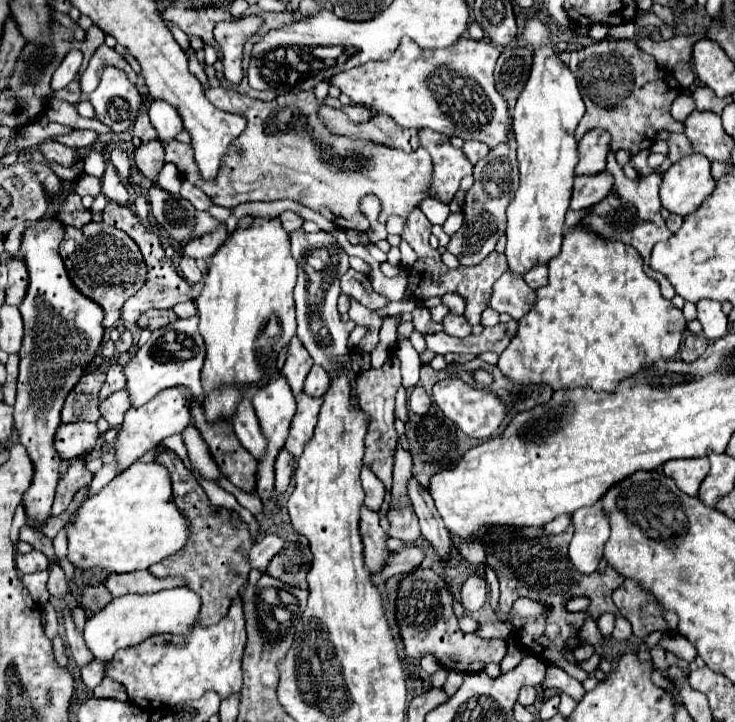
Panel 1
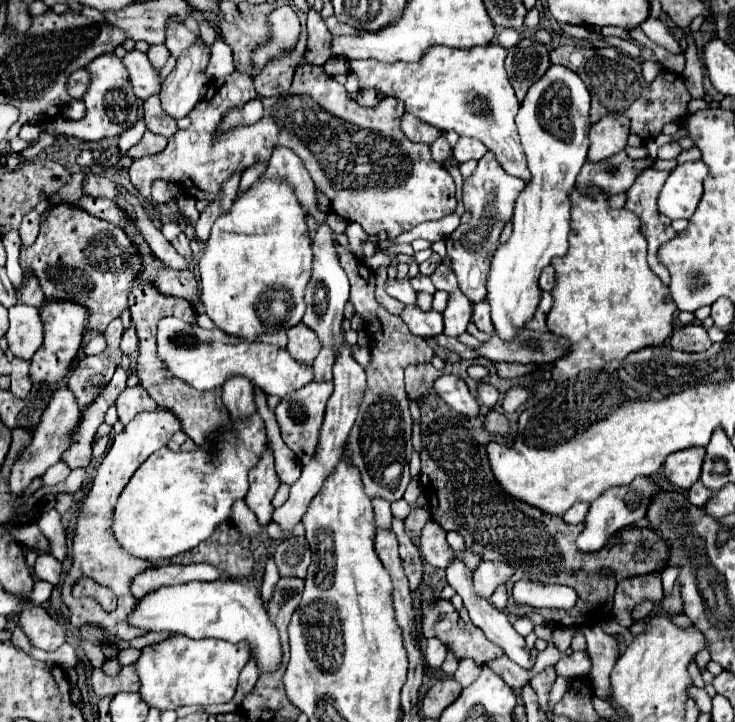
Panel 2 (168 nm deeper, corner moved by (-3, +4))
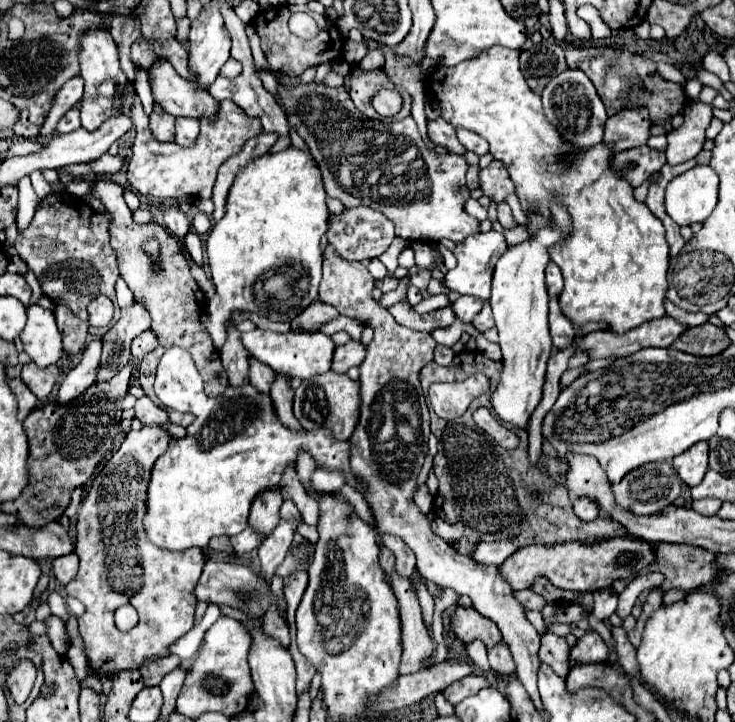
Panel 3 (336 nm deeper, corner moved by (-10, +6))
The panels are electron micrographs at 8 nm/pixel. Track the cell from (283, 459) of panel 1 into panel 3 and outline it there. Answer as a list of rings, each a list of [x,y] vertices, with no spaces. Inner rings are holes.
[[[285,499],[283,501],[283,505],[280,507],[280,518],[293,519],[293,521],[299,519],[299,509],[295,507],[295,503],[291,499]]]

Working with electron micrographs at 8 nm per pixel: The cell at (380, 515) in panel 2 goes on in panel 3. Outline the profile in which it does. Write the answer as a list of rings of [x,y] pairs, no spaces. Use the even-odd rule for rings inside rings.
[[[383,533],[383,545],[387,549],[391,549],[397,557],[397,573],[401,577],[411,577],[411,573],[415,571],[415,553],[411,549],[407,549],[407,545],[403,543],[403,539],[395,537],[395,535],[389,535],[389,533]]]

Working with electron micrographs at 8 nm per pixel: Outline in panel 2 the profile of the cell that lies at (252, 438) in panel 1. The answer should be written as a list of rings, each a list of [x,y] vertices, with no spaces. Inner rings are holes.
[[[236,375],[236,379],[228,379],[228,383],[224,383],[222,401],[232,419],[244,419],[256,411],[252,383],[248,383],[242,375]]]

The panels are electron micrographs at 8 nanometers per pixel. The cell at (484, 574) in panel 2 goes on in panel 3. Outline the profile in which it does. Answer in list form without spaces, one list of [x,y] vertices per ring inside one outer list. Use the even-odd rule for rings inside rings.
[[[629,537],[607,539],[595,545],[585,543],[561,543],[561,545],[531,545],[515,551],[507,561],[499,565],[499,575],[503,581],[511,585],[511,589],[529,589],[537,575],[545,575],[555,587],[571,589],[571,591],[601,591],[609,589],[615,579],[629,579],[641,573],[649,561],[653,559],[653,551],[649,543]]]

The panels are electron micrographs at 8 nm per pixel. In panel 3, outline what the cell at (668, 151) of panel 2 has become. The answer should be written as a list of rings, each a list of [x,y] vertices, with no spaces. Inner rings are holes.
[[[689,103],[683,111],[683,125],[679,129],[673,129],[667,133],[667,163],[683,163],[687,159],[693,159],[705,143],[705,129],[709,127],[713,113],[711,105],[705,103]]]

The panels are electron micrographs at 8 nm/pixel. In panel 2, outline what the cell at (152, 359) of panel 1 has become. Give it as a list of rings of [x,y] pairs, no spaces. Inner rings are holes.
[[[164,317],[158,321],[158,355],[166,363],[168,371],[200,391],[210,391],[234,375],[244,375],[266,395],[284,397],[286,393],[296,391],[314,379],[312,365],[298,363],[294,357],[290,357],[286,347],[248,343],[246,339],[224,335],[220,329],[208,331],[198,325],[188,325],[176,317]]]

